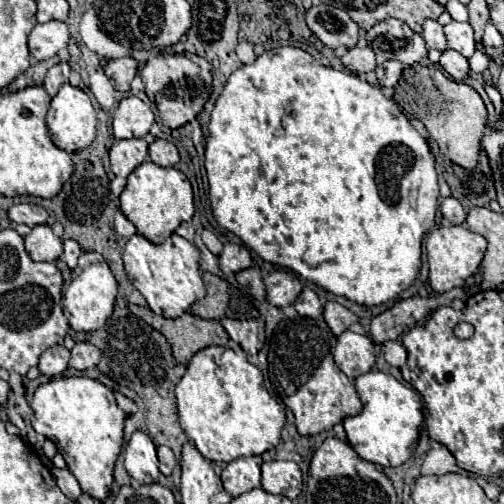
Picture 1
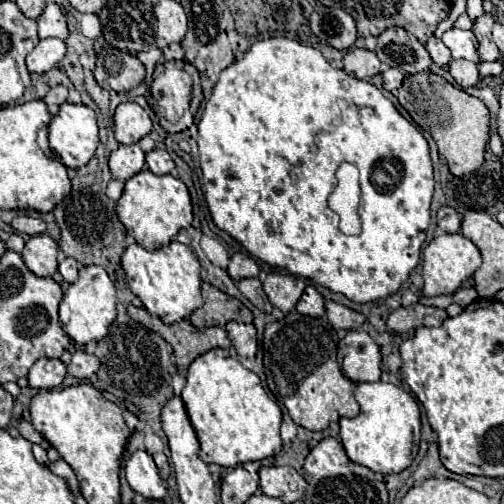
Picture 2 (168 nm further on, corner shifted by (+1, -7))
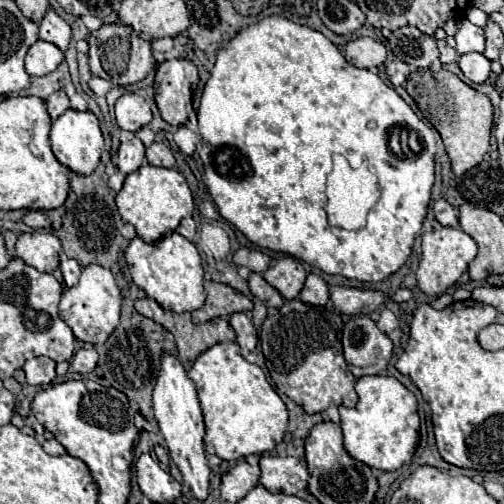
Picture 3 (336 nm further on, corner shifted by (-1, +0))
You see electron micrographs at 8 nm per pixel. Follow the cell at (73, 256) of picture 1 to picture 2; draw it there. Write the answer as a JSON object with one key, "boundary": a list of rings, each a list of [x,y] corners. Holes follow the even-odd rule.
{"boundary":[[[59,257],[59,273],[63,275],[67,283],[75,283],[77,273],[79,273],[79,263],[71,257]]]}

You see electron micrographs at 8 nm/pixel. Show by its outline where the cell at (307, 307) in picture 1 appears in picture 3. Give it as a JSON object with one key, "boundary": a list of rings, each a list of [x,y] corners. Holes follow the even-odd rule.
{"boundary":[[[309,274],[307,282],[299,294],[299,300],[303,300],[305,304],[311,306],[325,306],[329,300],[329,286],[323,278],[319,278],[317,274]]]}

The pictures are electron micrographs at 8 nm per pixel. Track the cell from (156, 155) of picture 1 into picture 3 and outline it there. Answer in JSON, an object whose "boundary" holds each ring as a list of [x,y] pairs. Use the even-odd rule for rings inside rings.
{"boundary":[[[153,142],[147,148],[147,160],[149,160],[151,166],[163,166],[163,168],[175,166],[175,158],[173,158],[169,146],[165,146],[163,142]]]}

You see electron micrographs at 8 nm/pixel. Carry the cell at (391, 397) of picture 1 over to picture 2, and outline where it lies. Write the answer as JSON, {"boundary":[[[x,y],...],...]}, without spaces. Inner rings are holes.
{"boundary":[[[383,381],[359,383],[355,389],[355,399],[361,405],[361,415],[353,419],[339,419],[341,441],[347,457],[353,463],[383,475],[401,473],[407,469],[413,463],[413,449],[419,449],[420,442],[420,409],[415,399],[393,383]]]}

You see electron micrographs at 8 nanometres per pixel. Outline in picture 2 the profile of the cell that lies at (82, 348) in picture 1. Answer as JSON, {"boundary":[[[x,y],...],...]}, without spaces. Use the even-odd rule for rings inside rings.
{"boundary":[[[75,351],[69,363],[69,375],[77,379],[89,379],[97,373],[99,369],[99,359],[95,355],[89,355],[85,351]]]}

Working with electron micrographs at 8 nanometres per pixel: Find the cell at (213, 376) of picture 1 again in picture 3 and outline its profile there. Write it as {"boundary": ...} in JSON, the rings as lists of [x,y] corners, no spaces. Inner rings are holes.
{"boundary":[[[221,342],[205,350],[197,360],[193,362],[193,368],[189,370],[189,378],[193,380],[197,388],[197,396],[201,402],[201,410],[205,416],[205,450],[207,454],[215,454],[223,460],[239,460],[249,454],[263,454],[265,450],[273,450],[285,436],[287,428],[287,408],[285,402],[279,398],[279,394],[273,390],[273,386],[267,382],[263,370],[257,364],[247,362],[239,354],[237,342]]]}

